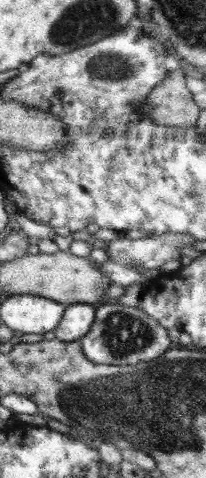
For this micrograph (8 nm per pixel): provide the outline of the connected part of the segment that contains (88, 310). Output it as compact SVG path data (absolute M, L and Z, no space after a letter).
M74 303L65 306L61 321L54 330L56 339L74 342L83 338L91 330L95 310L90 303Z

